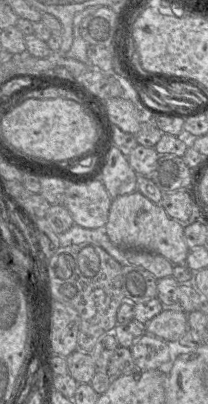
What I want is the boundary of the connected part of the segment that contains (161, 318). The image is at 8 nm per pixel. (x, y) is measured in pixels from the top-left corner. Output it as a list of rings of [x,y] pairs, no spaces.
[[[162,310],[143,326],[144,332],[167,342],[175,342],[189,328],[187,314],[182,310]]]

